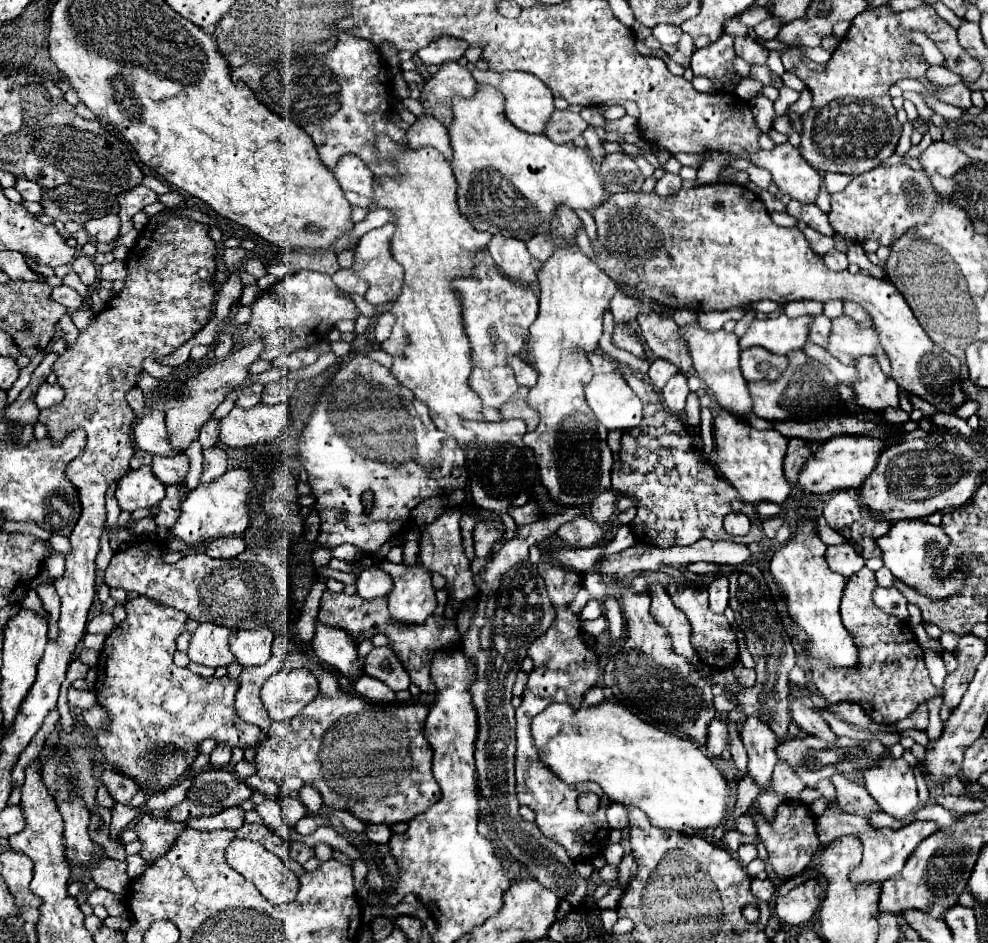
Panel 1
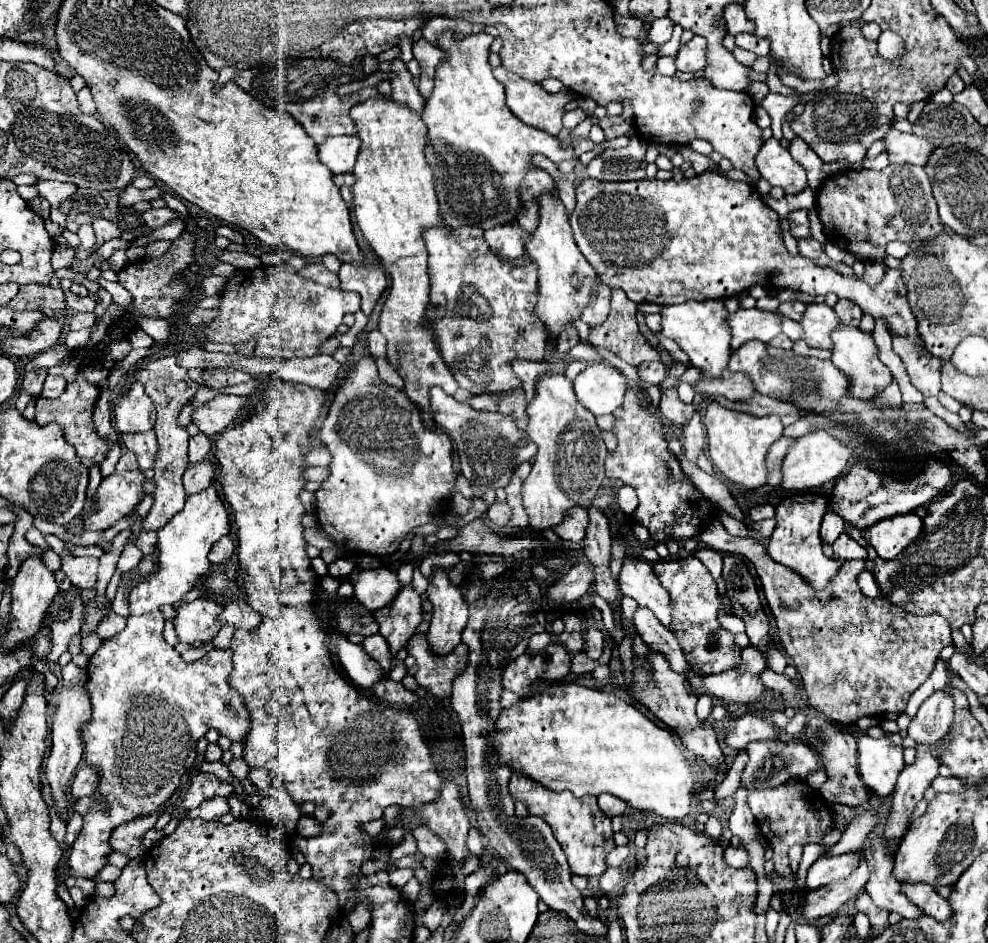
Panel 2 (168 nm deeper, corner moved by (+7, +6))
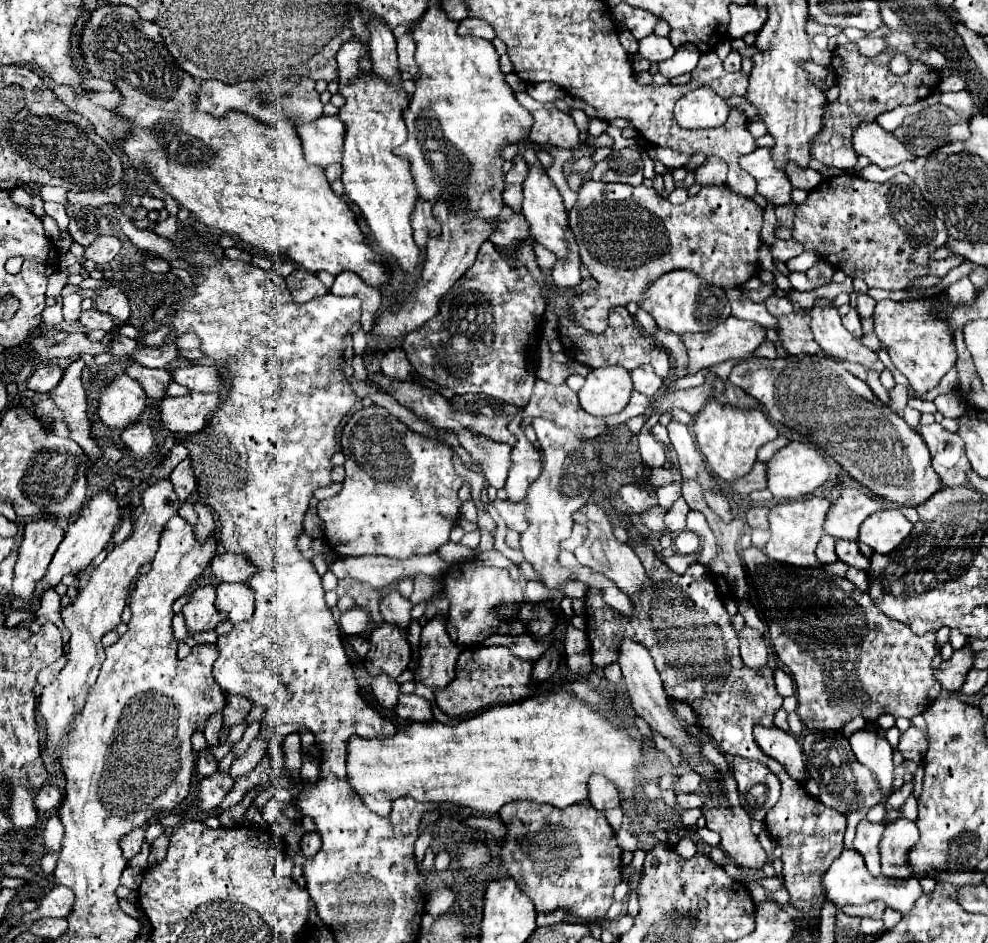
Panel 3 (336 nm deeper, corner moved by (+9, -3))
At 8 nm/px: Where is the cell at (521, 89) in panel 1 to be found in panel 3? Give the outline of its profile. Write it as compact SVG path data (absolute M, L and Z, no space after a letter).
M515 93L515 97L533 115L531 141L561 149L573 149L579 143L579 131L571 115L559 111L553 103L539 103L527 93Z

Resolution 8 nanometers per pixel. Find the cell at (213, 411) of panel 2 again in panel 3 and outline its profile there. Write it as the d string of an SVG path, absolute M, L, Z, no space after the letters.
M195 391L181 397L165 397L159 407L163 425L171 433L179 435L197 433L209 423L215 405L219 405L219 399L221 397L217 393L195 393Z

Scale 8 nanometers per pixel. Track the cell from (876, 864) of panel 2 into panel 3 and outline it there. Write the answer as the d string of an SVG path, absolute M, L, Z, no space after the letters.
M861 819L857 825L853 849L859 851L867 863L867 869L873 875L881 873L881 863L879 863L879 841L883 835L885 825L879 823L869 823L867 819Z

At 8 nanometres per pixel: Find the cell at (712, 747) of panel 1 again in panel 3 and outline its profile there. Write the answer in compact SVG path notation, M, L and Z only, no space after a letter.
M755 727L755 741L763 749L763 753L767 753L769 757L775 757L785 767L785 771L789 773L791 779L795 779L795 781L805 779L803 753L793 735L781 731L777 727L771 727L771 729Z

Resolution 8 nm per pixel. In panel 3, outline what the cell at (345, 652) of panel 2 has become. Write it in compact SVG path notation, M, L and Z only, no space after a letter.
M379 675L379 679L371 679L371 693L377 703L389 711L395 711L399 697L399 683L387 675Z

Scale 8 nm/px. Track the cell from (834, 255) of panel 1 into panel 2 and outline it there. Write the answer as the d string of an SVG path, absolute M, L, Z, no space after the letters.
M803 238L803 240L799 240L799 252L807 258L819 258L825 252L825 244L821 244L813 238Z

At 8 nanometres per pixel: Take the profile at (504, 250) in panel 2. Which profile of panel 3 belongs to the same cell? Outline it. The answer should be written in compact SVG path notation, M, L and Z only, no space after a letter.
M503 207L501 215L499 215L499 223L495 227L495 231L491 233L489 241L499 247L499 249L507 249L513 251L521 241L525 241L529 237L529 227L527 221L521 213L513 211L511 207Z

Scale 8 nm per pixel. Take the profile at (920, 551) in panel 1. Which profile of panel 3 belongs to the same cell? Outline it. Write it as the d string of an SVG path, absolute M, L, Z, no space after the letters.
M883 509L869 515L859 529L859 541L867 543L873 551L887 555L891 553L911 531L911 523L901 515L899 509Z

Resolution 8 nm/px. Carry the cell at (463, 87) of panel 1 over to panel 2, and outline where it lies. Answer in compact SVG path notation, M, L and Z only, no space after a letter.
M419 40L413 44L413 54L415 54L415 60L419 60L419 64L421 64L421 80L417 86L419 94L423 98L429 98L431 90L433 90L435 70L439 66L439 62L447 60L447 52L443 52L437 46L429 46L425 40Z

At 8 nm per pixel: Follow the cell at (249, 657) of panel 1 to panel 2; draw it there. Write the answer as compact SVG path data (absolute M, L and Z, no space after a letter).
M243 600L225 604L225 610L221 612L221 618L225 618L225 624L231 624L235 630L247 630L251 634L261 624L261 616L251 606L247 606Z

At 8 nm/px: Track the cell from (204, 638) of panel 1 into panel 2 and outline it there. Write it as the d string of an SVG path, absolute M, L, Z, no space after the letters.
M201 596L195 602L181 604L173 626L179 642L195 644L195 642L211 642L219 632L219 614L223 606L213 602L209 596Z

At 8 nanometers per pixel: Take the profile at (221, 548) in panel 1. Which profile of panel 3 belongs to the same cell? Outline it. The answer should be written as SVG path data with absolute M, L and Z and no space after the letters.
M217 553L211 559L211 569L219 581L227 583L247 583L249 577L257 573L255 565L251 565L243 555L233 553Z

